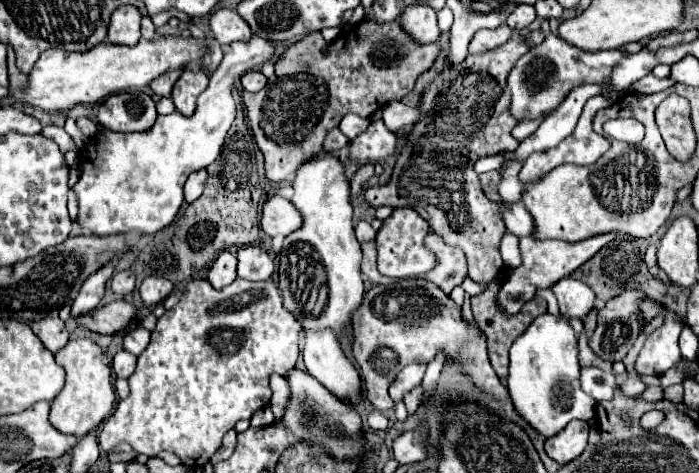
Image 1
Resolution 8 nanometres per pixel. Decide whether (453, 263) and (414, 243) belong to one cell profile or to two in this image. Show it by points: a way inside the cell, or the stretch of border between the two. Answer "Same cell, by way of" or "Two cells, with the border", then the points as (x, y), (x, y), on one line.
Two cells, with the border (423, 277), (437, 265), (436, 254), (433, 254), (433, 251), (429, 250), (429, 247), (425, 244), (425, 238), (430, 231)

